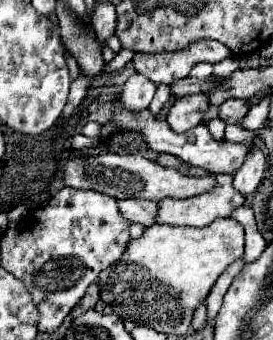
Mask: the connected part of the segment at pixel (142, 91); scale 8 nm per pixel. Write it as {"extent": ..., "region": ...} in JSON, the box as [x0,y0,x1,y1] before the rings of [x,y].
{"extent":[120,74,156,112],"region":[[[134,74],[128,78],[128,82],[122,86],[120,98],[124,108],[130,108],[130,112],[142,112],[142,108],[148,108],[156,92],[156,84],[146,80],[142,74]]]}

